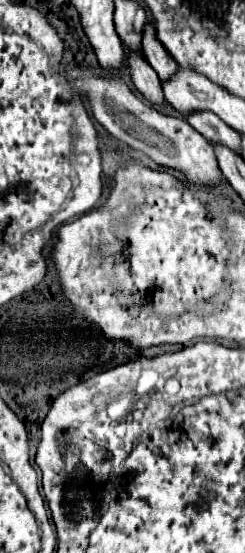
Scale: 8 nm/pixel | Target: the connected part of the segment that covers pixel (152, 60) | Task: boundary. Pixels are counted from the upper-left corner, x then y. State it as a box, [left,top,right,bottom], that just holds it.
[142,24,178,80]

